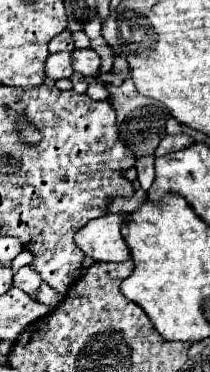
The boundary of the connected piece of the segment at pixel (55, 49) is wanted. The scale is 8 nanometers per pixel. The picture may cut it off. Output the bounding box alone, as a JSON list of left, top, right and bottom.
[49,31,73,53]

